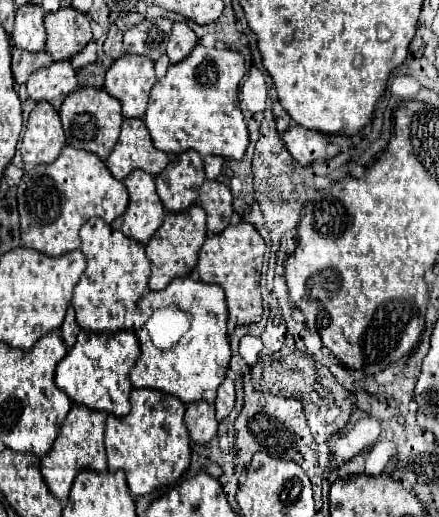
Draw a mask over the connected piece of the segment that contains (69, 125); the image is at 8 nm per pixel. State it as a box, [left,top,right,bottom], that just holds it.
[61,87,123,161]

